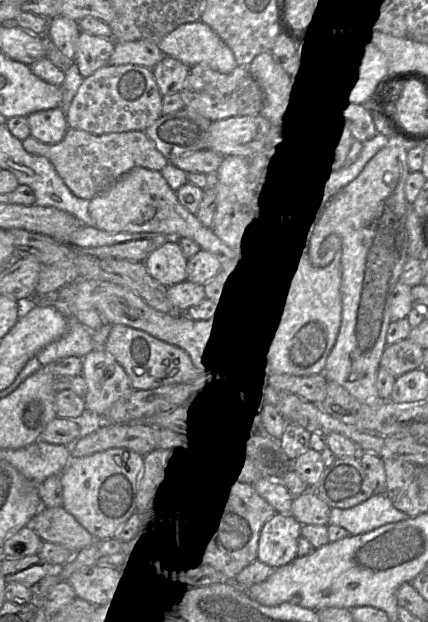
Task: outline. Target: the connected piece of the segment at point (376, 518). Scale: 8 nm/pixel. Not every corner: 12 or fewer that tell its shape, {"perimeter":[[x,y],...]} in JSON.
{"perimeter":[[386,494],[349,509],[331,508],[329,524],[359,535],[407,518]]}

